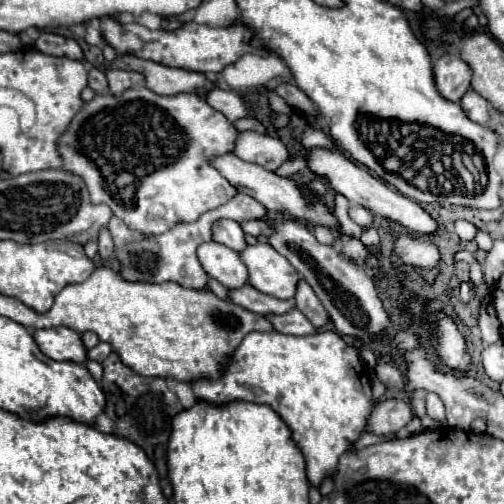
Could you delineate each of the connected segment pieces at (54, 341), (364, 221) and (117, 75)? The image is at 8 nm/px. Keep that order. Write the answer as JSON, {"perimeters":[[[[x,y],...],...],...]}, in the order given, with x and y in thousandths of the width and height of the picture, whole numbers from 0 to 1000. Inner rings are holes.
{"perimeters":[[[[131,647],[67,655],[67,675],[75,690],[103,714],[139,714],[139,718],[171,714],[171,690],[163,683],[159,663]]],[[[694,405],[694,417],[690,417],[694,433],[714,444],[714,448],[734,448],[738,444],[738,421],[726,417],[722,409],[706,409],[706,405]]],[[[214,135],[210,155],[218,167],[218,187],[226,187],[226,190],[286,163],[286,147],[278,147],[278,143],[254,143],[254,139],[230,139],[230,135]]]]}

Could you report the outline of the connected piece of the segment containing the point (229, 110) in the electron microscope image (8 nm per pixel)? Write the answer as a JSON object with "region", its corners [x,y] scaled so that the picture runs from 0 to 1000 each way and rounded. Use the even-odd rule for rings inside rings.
{"region":[[[421,175],[405,187],[405,198],[433,222],[440,222],[456,242],[472,238],[472,234],[488,234],[496,230],[492,214],[484,210],[484,202],[476,198],[472,187],[440,179],[440,175]]]}

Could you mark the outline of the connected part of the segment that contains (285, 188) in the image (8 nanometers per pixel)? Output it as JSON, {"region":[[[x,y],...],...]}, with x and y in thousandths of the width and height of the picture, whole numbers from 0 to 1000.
{"region":[[[452,302],[452,306],[440,306],[440,310],[425,310],[417,313],[417,329],[425,329],[472,381],[480,385],[492,385],[500,389],[504,397],[512,397],[520,409],[528,409],[532,417],[548,417],[548,421],[567,421],[591,437],[603,437],[611,440],[615,448],[663,448],[663,452],[675,452],[671,448],[671,437],[663,433],[659,417],[635,401],[627,401],[627,393],[611,389],[595,369],[587,369],[575,353],[560,353],[512,325],[496,325],[496,321],[484,321],[476,317],[468,306]]]}

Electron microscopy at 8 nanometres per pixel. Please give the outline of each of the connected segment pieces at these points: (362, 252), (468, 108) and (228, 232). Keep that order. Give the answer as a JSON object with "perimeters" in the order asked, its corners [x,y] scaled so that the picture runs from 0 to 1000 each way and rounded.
{"perimeters":[[[[679,464],[679,504],[687,508],[687,512],[698,512],[698,516],[714,516],[714,520],[722,520],[722,512],[730,508],[730,492],[714,480],[714,476],[702,476],[702,472],[690,472],[690,468],[683,468]]],[[[929,179],[929,183],[917,190],[913,210],[917,210],[921,226],[925,226],[937,242],[948,242],[948,246],[956,246],[956,250],[968,246],[968,218],[972,218],[972,206],[968,206],[956,190],[948,190],[944,183]]],[[[440,437],[440,440],[429,440],[425,444],[425,456],[421,456],[421,476],[476,500],[480,492],[488,492],[488,480],[484,480],[484,460],[476,452],[472,440],[464,437]]]]}

